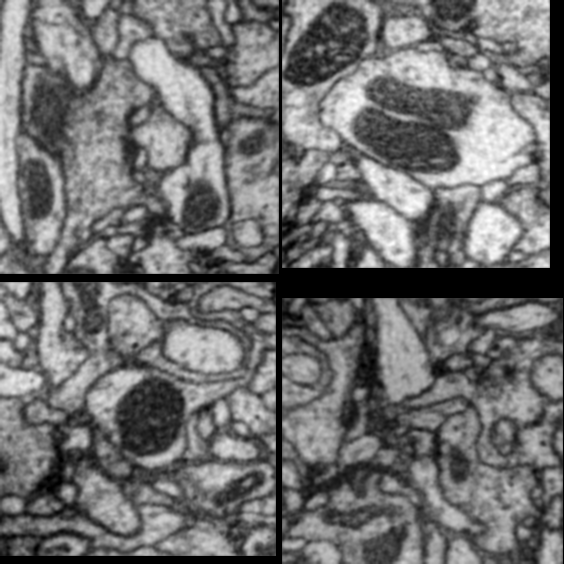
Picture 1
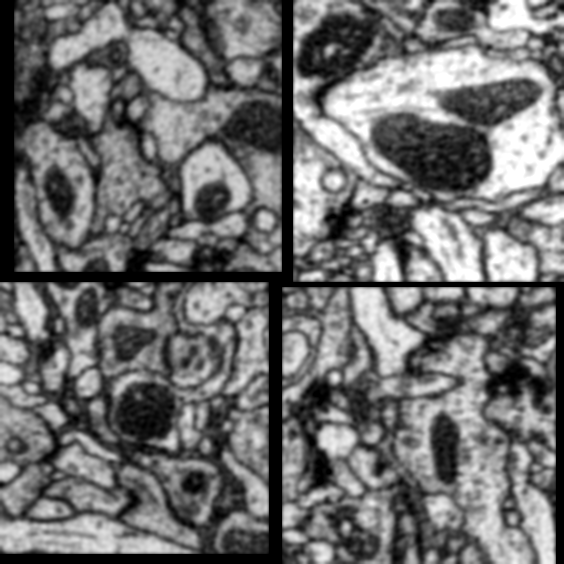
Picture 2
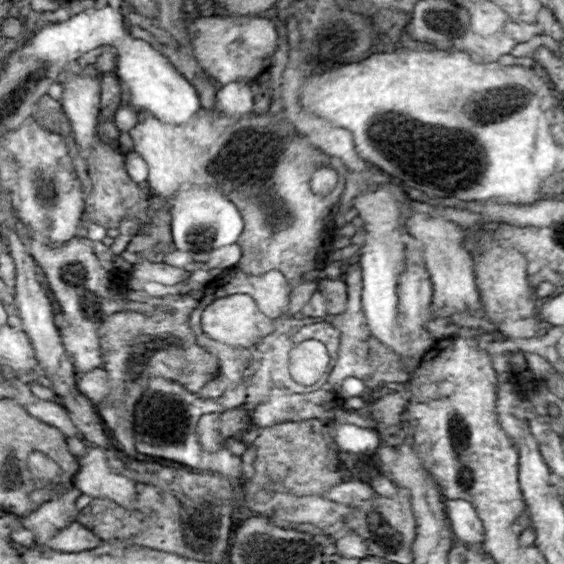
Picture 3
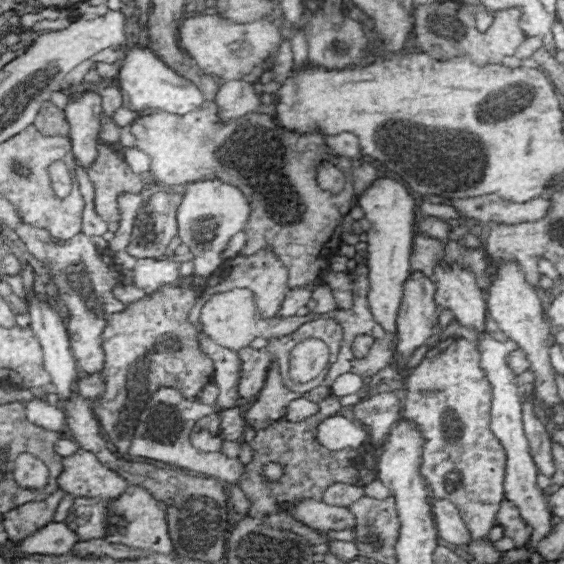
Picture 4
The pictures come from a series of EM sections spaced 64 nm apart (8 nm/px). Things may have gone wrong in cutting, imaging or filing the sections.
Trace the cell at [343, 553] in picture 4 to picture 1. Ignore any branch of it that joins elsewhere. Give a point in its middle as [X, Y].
[324, 552]

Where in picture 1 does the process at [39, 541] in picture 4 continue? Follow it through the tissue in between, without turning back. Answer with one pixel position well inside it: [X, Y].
[59, 551]

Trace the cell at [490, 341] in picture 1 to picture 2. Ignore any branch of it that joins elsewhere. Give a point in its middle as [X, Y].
[458, 452]

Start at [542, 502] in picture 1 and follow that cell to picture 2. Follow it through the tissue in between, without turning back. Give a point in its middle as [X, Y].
[551, 460]

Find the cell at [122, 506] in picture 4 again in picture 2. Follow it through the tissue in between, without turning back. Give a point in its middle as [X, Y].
[154, 514]

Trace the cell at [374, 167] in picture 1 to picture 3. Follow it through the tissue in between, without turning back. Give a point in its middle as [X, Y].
[454, 272]

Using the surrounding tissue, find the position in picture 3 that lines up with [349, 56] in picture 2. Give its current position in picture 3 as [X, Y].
[345, 50]

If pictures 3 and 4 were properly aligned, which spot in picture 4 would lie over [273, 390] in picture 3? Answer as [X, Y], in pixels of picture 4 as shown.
[268, 390]

